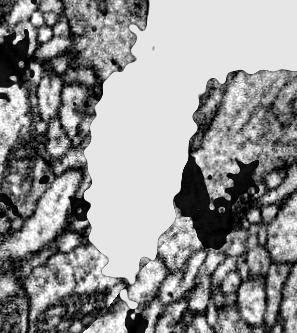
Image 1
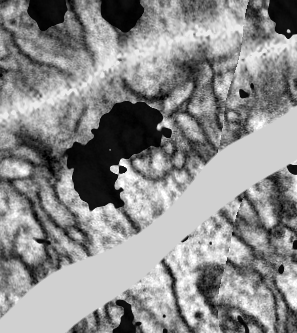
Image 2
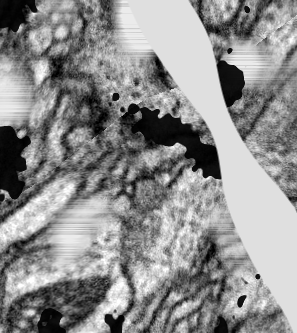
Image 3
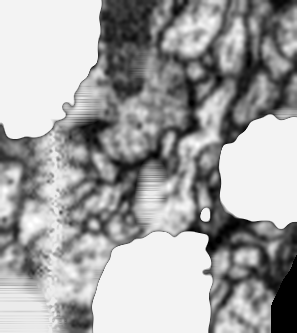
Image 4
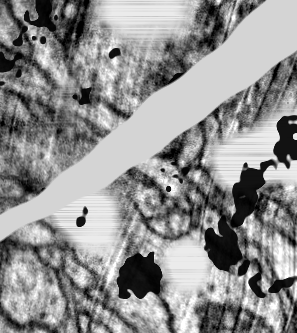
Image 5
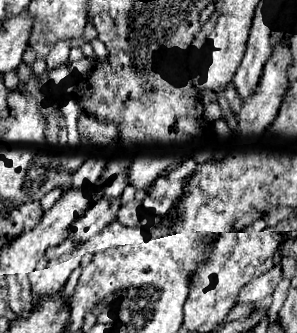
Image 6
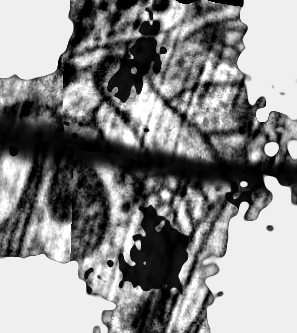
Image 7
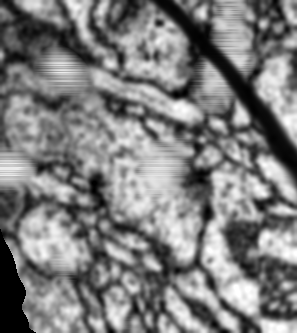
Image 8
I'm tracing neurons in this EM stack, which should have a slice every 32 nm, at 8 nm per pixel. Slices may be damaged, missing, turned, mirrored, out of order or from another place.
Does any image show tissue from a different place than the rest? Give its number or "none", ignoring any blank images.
7

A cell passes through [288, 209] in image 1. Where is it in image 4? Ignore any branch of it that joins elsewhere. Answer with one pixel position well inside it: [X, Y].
[254, 315]

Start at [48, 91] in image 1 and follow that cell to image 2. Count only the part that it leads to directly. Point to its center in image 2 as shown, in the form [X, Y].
[223, 79]

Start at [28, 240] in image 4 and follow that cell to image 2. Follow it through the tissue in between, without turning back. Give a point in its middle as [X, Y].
[260, 190]

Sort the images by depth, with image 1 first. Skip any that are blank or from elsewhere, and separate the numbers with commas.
1, 3, 8, 6, 5, 2, 4

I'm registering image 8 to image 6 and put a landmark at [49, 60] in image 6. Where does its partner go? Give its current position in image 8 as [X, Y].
[255, 20]

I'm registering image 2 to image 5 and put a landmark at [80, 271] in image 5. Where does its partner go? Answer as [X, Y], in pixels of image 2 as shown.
[61, 210]

